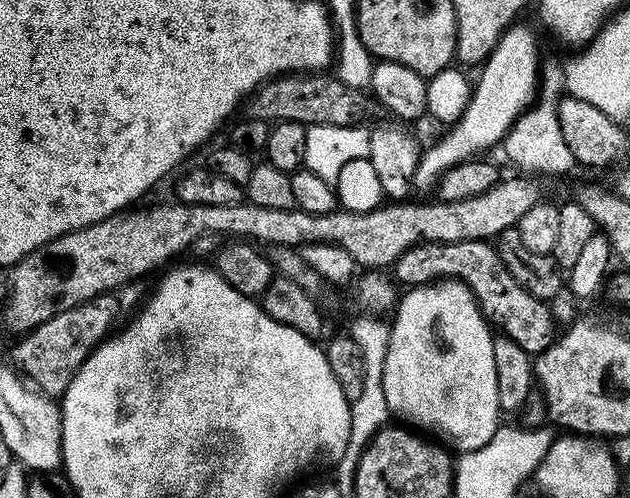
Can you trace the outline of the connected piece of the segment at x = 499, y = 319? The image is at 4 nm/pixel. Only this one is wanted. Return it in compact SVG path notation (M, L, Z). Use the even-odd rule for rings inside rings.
M458 241L457 243L419 243L394 264L394 279L405 288L423 287L426 283L437 281L459 281L468 286L476 294L476 303L493 328L510 336L530 356L538 356L552 344L554 324L552 312L545 300L534 297L510 277L510 269L502 261L500 252L491 242Z

